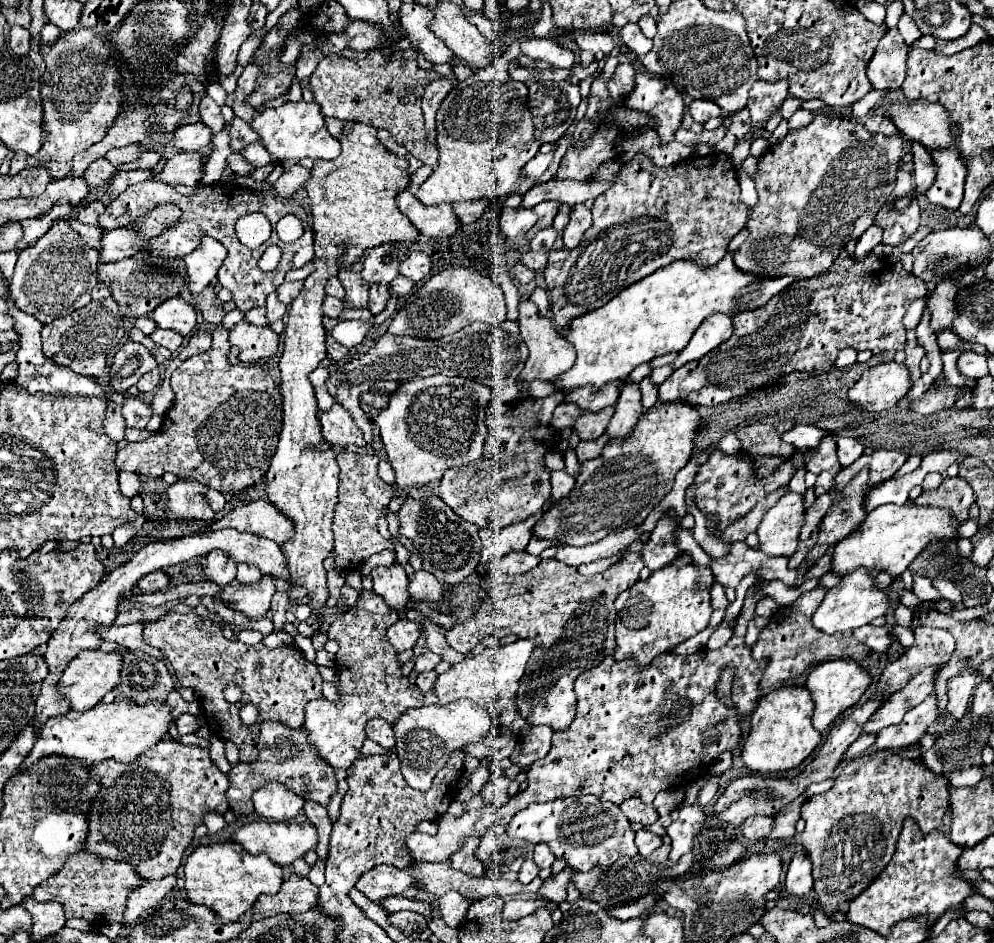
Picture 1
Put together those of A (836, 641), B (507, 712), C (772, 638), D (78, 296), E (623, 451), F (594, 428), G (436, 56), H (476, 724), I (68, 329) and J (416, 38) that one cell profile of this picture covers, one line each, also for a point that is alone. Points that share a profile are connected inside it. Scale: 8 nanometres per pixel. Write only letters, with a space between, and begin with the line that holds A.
A C
B
D
E
F
G J
H
I

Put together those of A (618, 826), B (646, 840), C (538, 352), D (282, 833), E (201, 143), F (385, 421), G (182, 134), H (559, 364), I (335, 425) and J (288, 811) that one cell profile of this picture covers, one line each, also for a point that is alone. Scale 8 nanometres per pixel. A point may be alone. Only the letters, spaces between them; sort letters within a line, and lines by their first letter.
A
B
C H
D
E G
F
I
J

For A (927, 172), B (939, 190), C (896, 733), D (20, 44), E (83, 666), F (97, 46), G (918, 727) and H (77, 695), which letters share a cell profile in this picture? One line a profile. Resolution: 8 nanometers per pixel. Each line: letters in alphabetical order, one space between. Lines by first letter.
A
B
C G
D
E H
F

